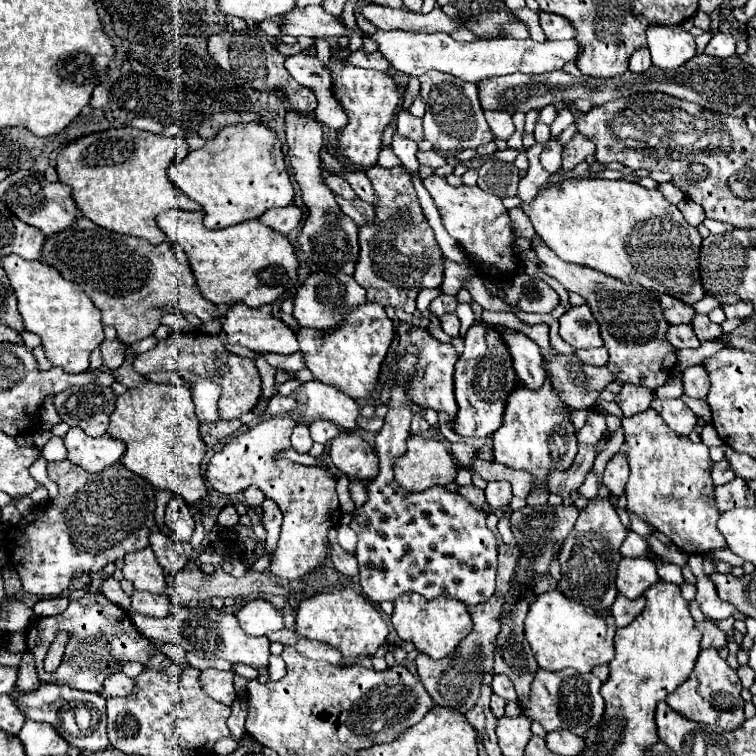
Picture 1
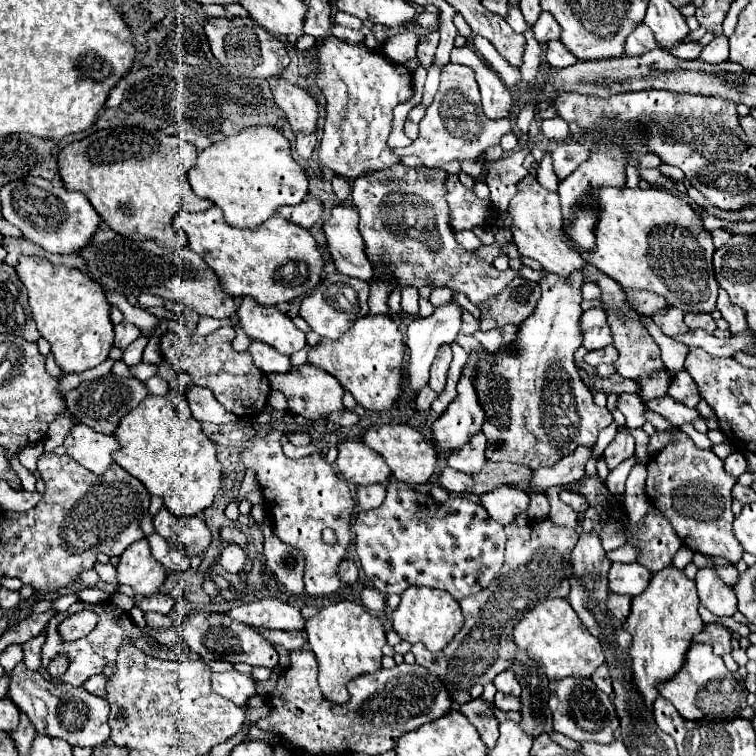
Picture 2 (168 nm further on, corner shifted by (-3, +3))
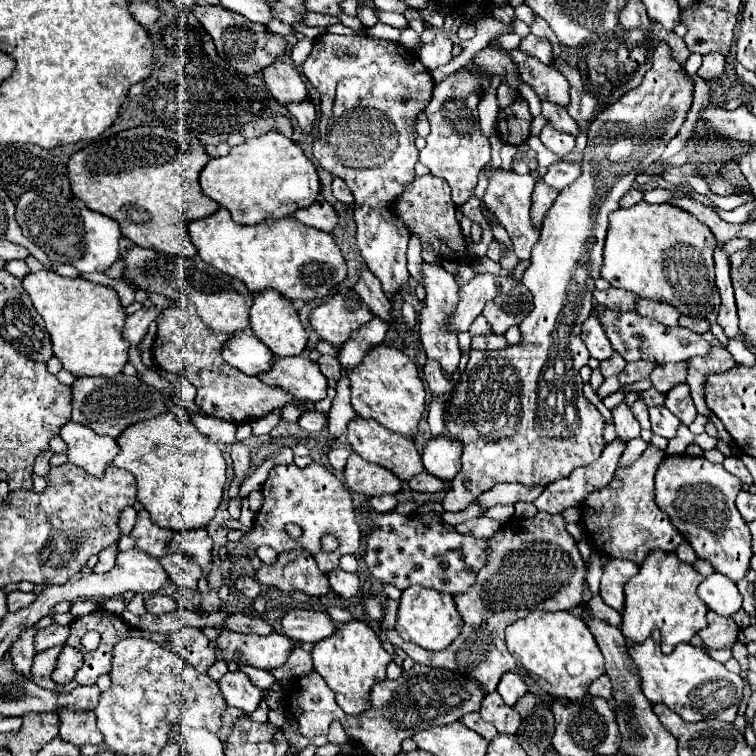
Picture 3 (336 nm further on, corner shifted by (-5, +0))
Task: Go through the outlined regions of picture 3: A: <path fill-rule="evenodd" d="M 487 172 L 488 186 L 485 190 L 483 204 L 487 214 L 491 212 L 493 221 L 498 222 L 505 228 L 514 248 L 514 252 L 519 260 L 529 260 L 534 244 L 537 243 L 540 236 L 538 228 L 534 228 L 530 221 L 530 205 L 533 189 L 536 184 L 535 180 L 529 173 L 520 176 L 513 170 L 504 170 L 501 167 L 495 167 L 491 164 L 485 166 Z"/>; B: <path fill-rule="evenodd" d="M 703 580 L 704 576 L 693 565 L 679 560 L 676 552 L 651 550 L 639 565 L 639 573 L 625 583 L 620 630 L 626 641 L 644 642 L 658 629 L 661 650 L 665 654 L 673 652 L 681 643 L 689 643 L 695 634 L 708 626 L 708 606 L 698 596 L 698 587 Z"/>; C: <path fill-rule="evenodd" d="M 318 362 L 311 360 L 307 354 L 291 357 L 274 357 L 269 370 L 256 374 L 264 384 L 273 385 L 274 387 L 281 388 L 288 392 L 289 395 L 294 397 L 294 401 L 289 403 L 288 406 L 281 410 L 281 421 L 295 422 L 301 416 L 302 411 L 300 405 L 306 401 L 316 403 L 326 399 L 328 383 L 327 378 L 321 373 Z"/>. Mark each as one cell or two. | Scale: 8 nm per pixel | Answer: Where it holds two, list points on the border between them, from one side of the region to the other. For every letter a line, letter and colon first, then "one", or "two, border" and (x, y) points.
A: one
B: one
C: one

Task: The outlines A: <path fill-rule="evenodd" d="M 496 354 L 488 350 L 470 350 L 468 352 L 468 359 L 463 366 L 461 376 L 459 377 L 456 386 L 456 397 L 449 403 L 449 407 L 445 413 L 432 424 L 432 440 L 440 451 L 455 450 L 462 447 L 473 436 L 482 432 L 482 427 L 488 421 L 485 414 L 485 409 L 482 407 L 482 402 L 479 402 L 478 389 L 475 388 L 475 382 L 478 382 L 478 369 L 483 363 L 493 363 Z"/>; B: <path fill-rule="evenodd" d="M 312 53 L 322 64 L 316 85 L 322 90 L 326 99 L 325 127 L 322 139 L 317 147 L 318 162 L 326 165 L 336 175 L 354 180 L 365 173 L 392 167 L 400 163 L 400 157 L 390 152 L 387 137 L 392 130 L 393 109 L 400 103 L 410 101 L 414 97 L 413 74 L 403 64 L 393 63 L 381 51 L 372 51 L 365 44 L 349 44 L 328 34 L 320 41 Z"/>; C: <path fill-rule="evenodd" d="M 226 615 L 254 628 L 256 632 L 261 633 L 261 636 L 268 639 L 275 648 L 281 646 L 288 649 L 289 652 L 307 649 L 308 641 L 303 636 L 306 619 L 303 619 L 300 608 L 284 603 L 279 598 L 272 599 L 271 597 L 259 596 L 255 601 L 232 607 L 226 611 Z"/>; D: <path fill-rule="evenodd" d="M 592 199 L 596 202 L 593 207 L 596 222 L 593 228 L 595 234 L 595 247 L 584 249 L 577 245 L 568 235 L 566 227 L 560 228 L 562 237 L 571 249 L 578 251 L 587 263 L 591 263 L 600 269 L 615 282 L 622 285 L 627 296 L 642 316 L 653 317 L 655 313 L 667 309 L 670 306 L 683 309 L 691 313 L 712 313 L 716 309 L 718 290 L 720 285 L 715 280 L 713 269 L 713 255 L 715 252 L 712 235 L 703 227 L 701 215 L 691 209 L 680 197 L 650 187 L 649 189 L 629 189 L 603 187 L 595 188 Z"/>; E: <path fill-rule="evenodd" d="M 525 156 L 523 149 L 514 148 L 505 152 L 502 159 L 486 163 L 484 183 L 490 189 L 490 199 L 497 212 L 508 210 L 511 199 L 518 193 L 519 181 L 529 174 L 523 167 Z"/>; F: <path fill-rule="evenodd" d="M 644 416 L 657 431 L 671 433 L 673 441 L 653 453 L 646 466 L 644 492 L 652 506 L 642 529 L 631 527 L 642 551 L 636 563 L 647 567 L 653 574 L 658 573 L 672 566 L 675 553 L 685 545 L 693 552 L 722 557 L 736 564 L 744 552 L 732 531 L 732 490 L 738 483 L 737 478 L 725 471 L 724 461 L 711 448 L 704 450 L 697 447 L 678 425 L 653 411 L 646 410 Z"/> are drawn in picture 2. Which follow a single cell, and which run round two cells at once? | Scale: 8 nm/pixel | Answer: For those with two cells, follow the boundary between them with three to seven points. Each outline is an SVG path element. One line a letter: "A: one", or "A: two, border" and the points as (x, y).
A: one
B: one
C: two, border (255, 629), (258, 627), (280, 630), (303, 630)
D: two, border (626, 290), (646, 289), (652, 291), (660, 294), (670, 305)
E: one
F: two, border (652, 506), (667, 519), (678, 539), (683, 544)

